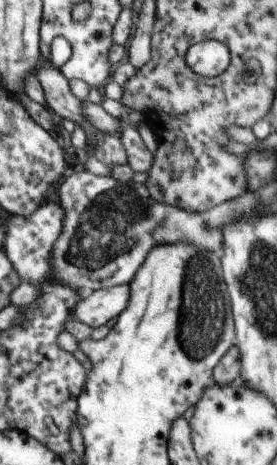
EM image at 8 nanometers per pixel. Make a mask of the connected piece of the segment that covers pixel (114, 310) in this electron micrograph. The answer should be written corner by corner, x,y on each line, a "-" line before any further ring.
130,284
88,293
82,303
76,305
74,320
90,328
106,326
114,317
118,319
123,314
129,305
131,293

